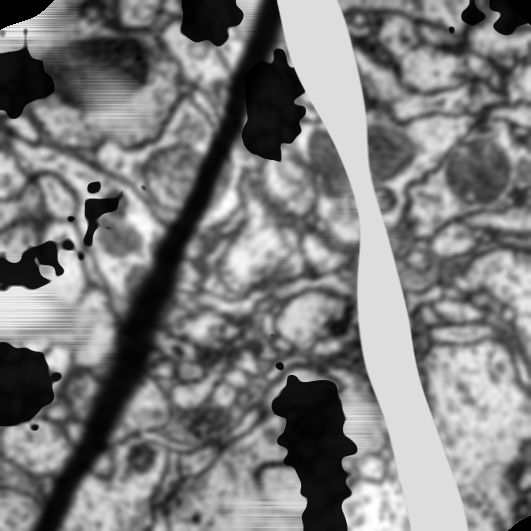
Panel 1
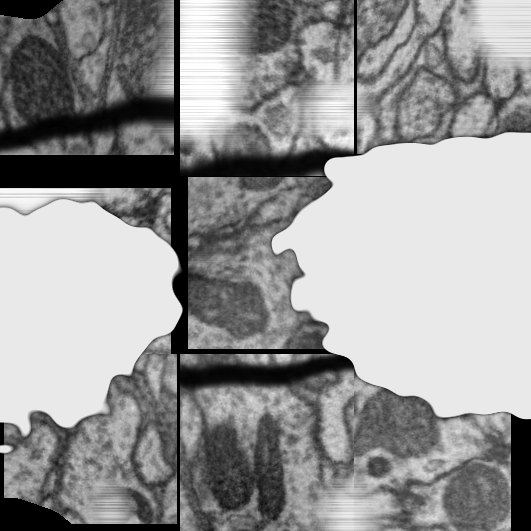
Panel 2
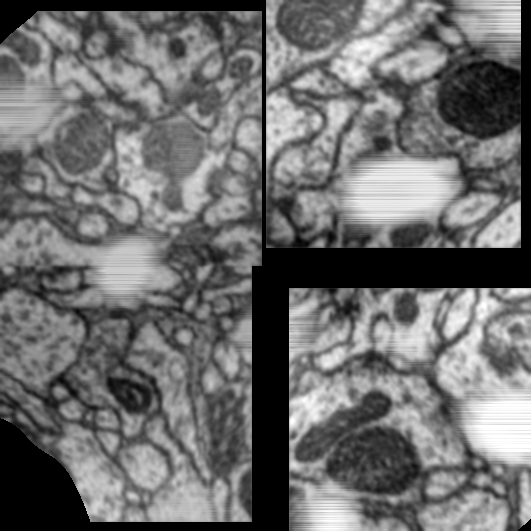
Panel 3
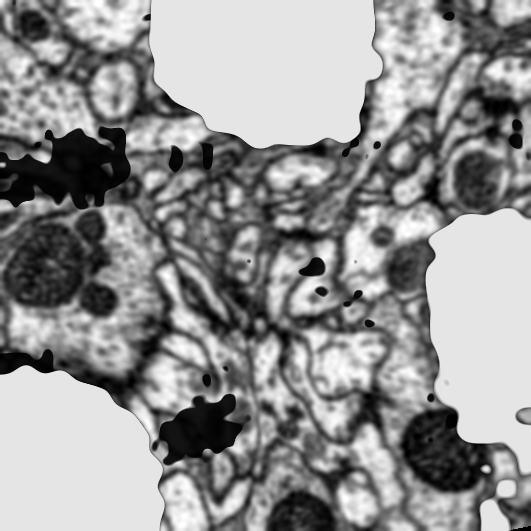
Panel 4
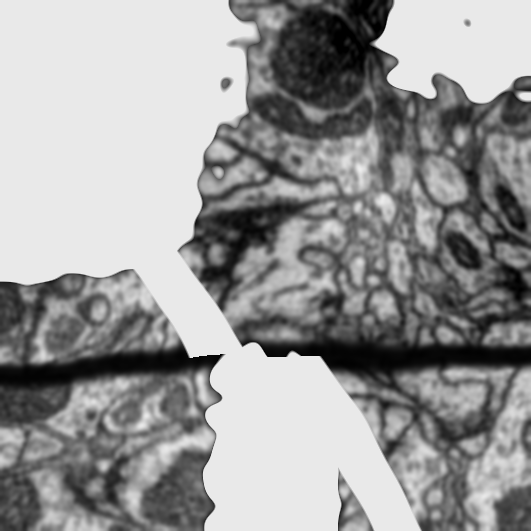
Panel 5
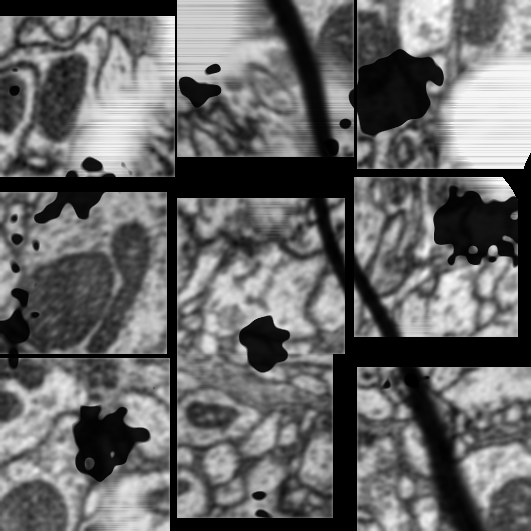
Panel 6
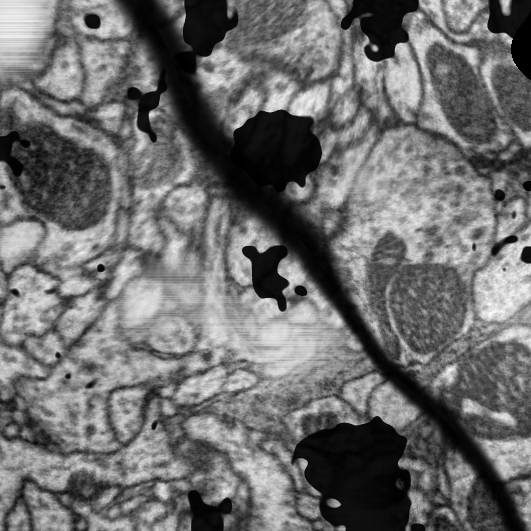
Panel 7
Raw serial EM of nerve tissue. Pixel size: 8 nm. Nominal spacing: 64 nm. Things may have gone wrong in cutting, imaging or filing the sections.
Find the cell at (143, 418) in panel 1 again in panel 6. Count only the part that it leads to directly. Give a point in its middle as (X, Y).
(104, 276)

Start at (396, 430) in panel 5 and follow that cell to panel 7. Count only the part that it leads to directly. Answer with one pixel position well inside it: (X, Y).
(47, 349)

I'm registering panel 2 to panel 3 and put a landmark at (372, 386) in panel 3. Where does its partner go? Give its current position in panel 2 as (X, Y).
(288, 414)

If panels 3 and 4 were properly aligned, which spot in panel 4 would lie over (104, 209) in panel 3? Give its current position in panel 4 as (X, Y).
(412, 168)

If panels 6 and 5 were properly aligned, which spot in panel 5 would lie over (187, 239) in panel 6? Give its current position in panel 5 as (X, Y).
(263, 163)

